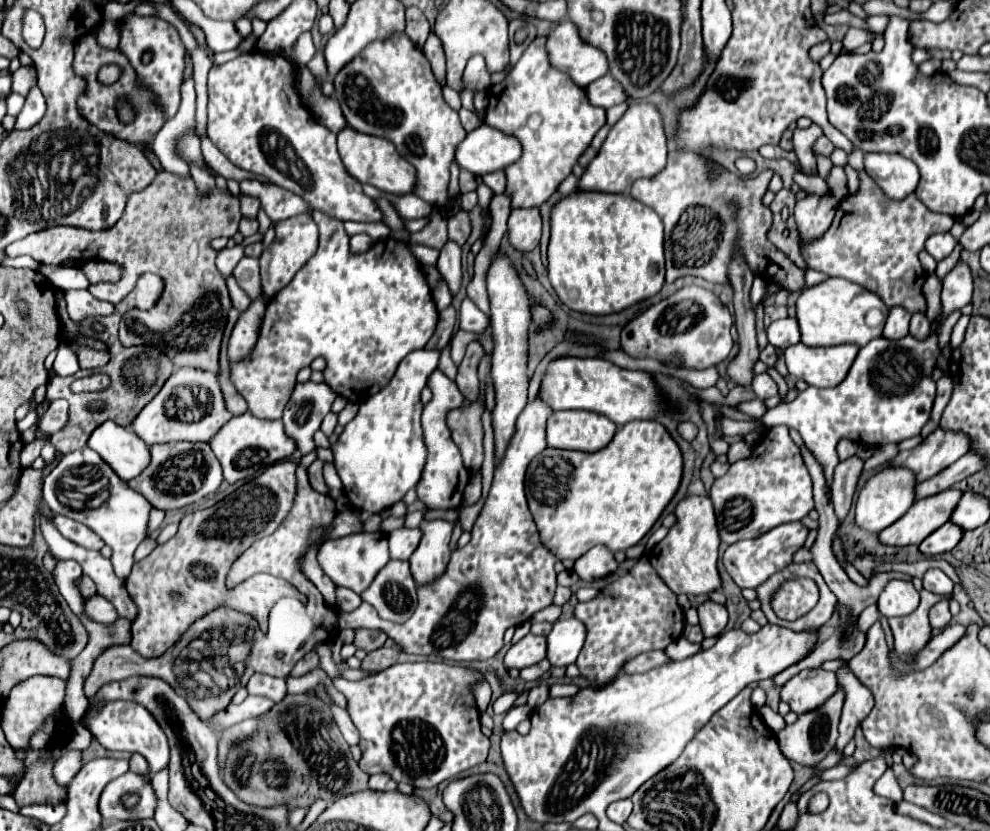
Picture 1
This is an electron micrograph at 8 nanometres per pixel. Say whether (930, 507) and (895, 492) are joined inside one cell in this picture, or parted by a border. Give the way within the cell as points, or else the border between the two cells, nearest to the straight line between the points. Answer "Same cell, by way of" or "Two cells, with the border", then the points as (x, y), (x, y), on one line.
Two cells, with the border (878, 535), (879, 532), (886, 530), (889, 526), (895, 525), (899, 518), (902, 518), (907, 513), (907, 510), (910, 510), (915, 501)

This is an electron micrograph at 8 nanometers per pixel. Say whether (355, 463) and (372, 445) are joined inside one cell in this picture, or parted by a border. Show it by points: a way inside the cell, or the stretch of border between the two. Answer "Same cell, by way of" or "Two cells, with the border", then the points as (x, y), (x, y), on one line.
Same cell, by way of (364, 454)

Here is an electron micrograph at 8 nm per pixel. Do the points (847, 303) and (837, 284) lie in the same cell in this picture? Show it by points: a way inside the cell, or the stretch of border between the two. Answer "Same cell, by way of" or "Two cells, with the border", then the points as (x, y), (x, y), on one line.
Same cell, by way of (843, 294)

